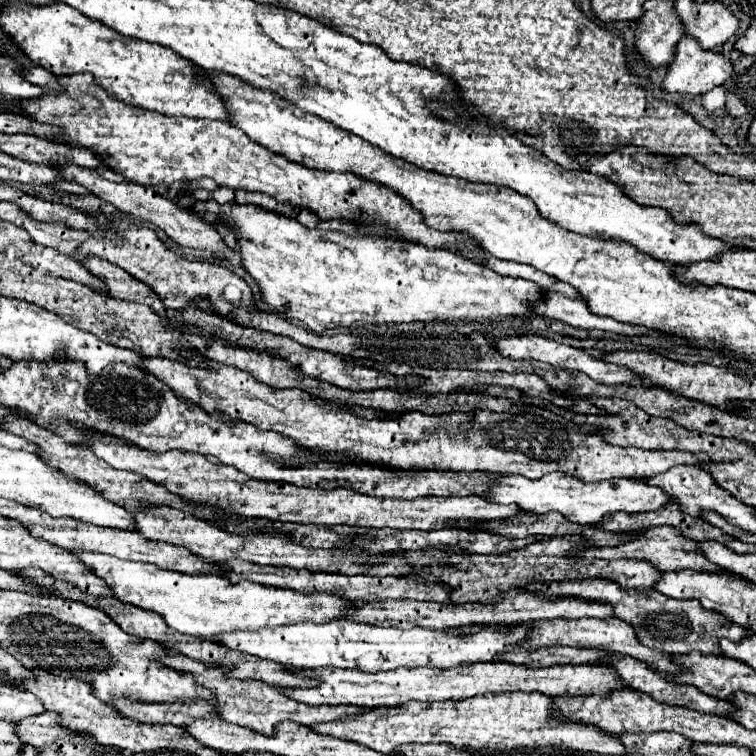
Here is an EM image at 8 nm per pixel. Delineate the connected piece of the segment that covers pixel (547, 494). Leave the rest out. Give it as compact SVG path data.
M558 472L546 474L538 480L530 480L522 476L502 476L486 494L486 498L498 504L518 504L524 512L534 512L534 514L560 512L570 522L578 522L578 524L598 524L598 520L604 520L614 512L636 514L636 512L658 510L674 502L670 500L670 496L666 496L666 492L662 492L662 488L650 486L642 478L584 482L578 480L576 476L562 476Z

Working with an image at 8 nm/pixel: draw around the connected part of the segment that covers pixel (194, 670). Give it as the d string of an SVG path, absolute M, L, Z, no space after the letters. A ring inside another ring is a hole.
M168 652L170 656L162 658L162 664L180 670L180 672L190 672L194 680L206 688L210 688L216 694L214 706L218 708L218 714L222 720L230 724L238 724L244 728L250 728L254 732L274 736L274 728L278 722L284 720L294 720L298 724L320 724L320 722L334 722L334 720L344 720L346 716L358 716L358 712L364 712L368 708L358 708L358 706L308 706L296 700L290 700L290 696L284 696L282 688L270 686L260 680L238 680L238 678L226 678L226 668L212 668L202 662L190 660L178 652Z

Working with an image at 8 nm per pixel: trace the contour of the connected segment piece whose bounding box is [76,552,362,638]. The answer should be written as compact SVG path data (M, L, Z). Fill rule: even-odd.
M76 552L78 558L104 582L114 590L118 600L134 604L144 610L158 612L168 626L178 630L180 634L198 636L198 638L210 638L218 636L218 632L242 632L242 630L258 630L258 628L282 628L286 624L300 624L300 622L312 622L312 624L328 624L332 620L346 620L354 610L358 610L362 604L350 602L344 596L336 596L332 592L314 592L314 594L302 594L288 588L270 588L264 584L254 584L244 580L242 584L230 584L226 578L220 576L190 576L174 570L164 570L154 564L144 562L128 562L118 560L114 556L96 554L96 552Z

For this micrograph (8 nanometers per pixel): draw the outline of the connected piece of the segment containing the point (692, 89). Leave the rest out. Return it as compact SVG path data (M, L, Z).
M684 34L676 46L676 58L668 66L668 74L666 74L662 88L668 92L682 92L682 94L686 94L686 92L688 94L706 94L714 86L724 84L726 78L730 78L730 72L734 72L734 68L732 68L730 60L726 60L726 56L722 56L720 52L714 52L714 50L704 50L698 44L698 40Z

